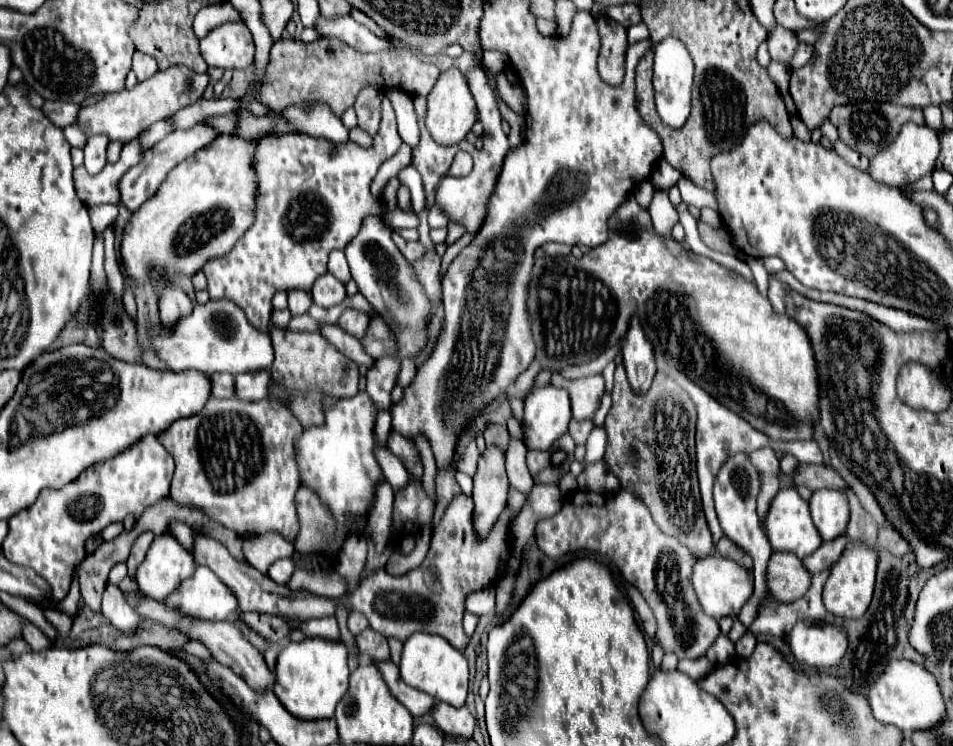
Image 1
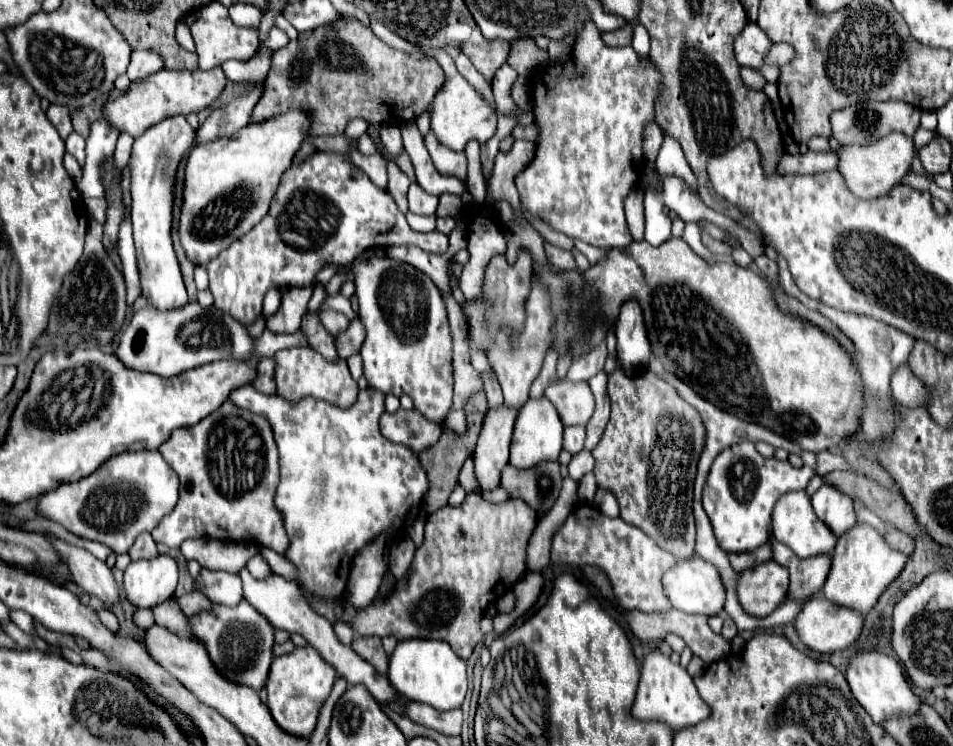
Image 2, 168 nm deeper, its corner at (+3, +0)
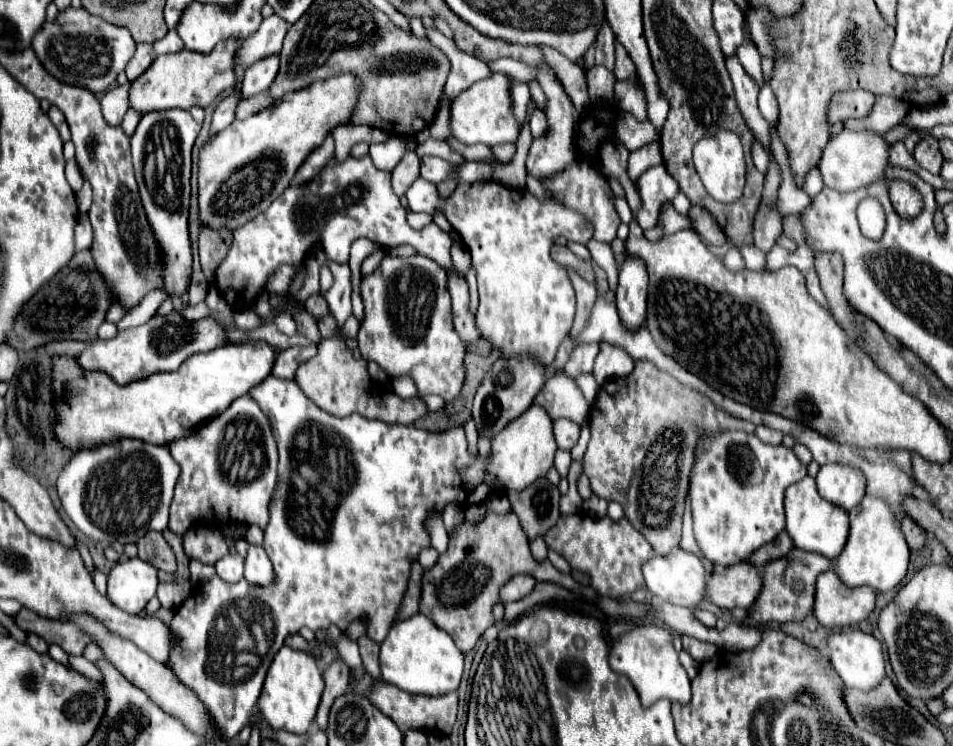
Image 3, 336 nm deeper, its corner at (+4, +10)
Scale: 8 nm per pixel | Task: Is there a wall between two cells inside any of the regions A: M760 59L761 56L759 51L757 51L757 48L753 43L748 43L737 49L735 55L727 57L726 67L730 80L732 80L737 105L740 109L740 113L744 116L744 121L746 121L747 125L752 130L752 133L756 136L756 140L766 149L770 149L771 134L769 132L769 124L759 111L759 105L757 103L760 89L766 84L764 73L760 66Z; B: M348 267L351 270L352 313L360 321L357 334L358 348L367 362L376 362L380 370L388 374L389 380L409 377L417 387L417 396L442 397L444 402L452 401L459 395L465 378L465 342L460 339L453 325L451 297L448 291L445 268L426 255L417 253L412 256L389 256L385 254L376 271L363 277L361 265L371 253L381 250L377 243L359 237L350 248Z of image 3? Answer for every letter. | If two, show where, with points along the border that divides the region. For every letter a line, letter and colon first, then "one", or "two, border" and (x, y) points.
A: two, border (736, 54), (735, 56), (743, 70), (760, 87)
B: two, border (363, 277), (360, 280), (359, 288), (360, 299), (363, 305), (361, 324)

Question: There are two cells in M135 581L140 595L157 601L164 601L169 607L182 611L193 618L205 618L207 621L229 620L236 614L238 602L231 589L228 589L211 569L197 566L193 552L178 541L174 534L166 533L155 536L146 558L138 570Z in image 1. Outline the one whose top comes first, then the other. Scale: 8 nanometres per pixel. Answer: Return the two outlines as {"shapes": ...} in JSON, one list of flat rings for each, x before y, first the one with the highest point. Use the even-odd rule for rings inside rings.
{"shapes":[[[164,532,159,536,155,536,150,548,148,548,146,552,146,558,140,566,138,566,138,570,136,570,135,581,139,588,138,591,140,595,162,601,168,598,170,593,172,593,184,579,191,577,196,567,197,564,193,557,193,552,184,547,174,534]],[[197,566,194,574,184,579,163,601,189,617,212,622,229,620,238,609,231,589,204,566]]]}

